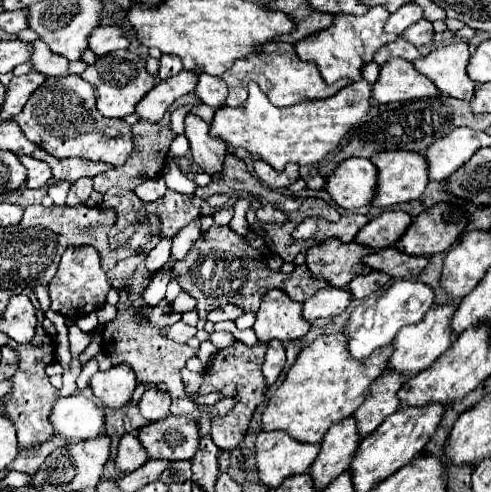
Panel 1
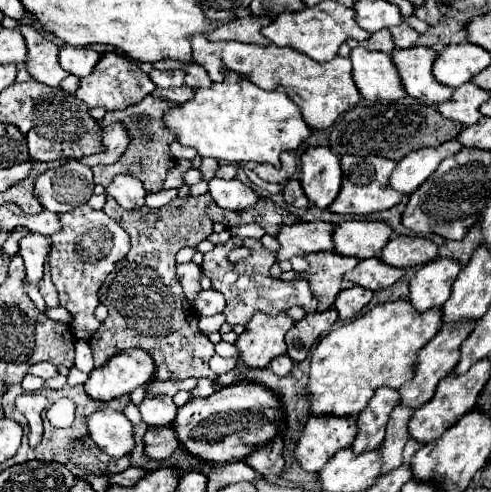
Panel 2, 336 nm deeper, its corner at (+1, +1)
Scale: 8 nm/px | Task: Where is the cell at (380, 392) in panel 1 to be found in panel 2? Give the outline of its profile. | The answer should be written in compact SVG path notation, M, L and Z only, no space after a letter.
M471 324L471 328L461 328L459 332L451 332L451 328L441 328L439 334L427 346L423 346L419 350L417 364L415 364L415 376L407 384L403 384L403 388L401 388L403 390L403 398L399 400L401 406L409 406L409 408L417 410L417 408L421 408L423 404L427 404L431 400L439 380L449 376L451 370L455 368L455 364L459 362L459 346L469 336L471 330L473 330L473 324Z

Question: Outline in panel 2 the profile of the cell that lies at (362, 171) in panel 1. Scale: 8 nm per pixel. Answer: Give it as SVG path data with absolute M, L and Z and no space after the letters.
M307 148L301 158L301 186L317 208L329 208L343 182L341 160L329 148Z

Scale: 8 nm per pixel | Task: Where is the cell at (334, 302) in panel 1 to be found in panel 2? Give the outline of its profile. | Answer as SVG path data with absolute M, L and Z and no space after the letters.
M329 308L325 312L313 312L307 314L305 318L297 320L293 324L293 328L285 334L285 342L287 342L287 356L295 362L305 360L305 356L309 354L309 348L313 346L313 342L325 334L333 322L337 320L337 310Z

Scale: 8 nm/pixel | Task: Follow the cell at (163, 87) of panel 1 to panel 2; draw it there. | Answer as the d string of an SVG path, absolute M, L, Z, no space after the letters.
M117 122L117 124L109 124L107 128L103 128L103 146L107 148L101 154L95 156L87 156L87 160L81 160L87 166L95 166L95 164L113 164L119 160L119 156L125 152L125 148L129 146L129 130Z

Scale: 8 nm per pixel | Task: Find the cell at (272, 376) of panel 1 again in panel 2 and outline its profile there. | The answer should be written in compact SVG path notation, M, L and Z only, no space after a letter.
M277 356L269 364L271 372L277 374L277 376L287 376L291 372L291 366L293 366L293 360L289 356Z

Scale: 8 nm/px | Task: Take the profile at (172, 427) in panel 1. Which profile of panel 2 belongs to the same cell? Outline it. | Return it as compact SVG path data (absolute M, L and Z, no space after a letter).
M233 384L223 386L207 398L191 398L179 408L173 428L179 444L199 460L207 462L237 462L255 448L271 442L283 430L281 398L261 384Z

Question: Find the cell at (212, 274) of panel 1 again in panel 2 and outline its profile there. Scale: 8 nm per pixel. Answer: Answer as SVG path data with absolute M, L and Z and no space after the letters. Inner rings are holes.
M235 236L225 244L217 244L211 252L207 252L203 256L201 268L203 268L205 276L213 282L213 288L217 292L221 292L225 296L225 300L227 300L227 308L225 308L227 324L231 324L231 326L247 324L255 310L261 310L261 312L267 312L267 314L279 314L279 312L285 312L285 310L289 310L293 306L301 306L305 312L315 312L317 300L309 292L307 280L297 278L297 280L285 282L285 280L279 280L279 278L271 278L271 274L269 274L271 262L275 262L273 252L269 252L259 240L241 238L241 236ZM239 246L249 248L251 256L243 258L239 262L229 262L229 258L227 258L229 252L233 248L239 248Z

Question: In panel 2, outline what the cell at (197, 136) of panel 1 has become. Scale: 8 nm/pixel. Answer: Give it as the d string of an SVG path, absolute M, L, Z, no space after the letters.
M211 178L209 180L209 194L221 208L229 210L245 210L257 202L257 194L253 188L245 186L239 178L223 180L223 178Z

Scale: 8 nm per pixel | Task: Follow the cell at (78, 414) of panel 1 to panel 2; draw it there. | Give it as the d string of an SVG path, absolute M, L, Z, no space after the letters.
M103 408L87 416L89 438L109 456L129 456L133 450L133 424L123 412Z

